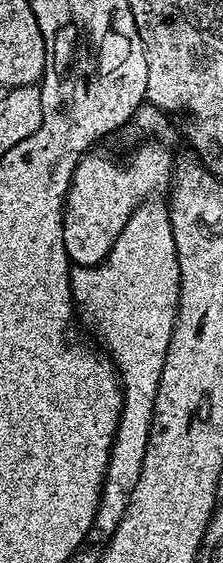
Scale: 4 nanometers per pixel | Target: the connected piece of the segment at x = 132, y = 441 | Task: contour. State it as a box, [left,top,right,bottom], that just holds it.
[69,201,181,541]

